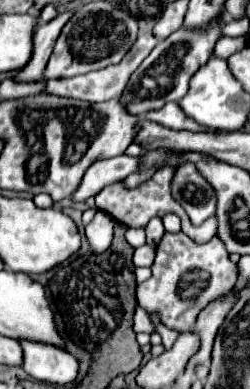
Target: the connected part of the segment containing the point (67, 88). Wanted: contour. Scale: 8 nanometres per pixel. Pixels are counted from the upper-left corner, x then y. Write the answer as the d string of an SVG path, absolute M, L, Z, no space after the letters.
M141 35L137 39L137 43L131 47L129 55L125 55L125 59L113 67L105 67L101 71L91 71L89 75L77 75L71 79L53 79L47 81L47 93L53 95L61 95L61 97L69 97L69 99L79 99L79 101L89 101L89 103L99 103L99 101L111 101L111 99L121 99L133 71L141 65L141 61L151 53L151 49L157 45L157 39L153 35Z

